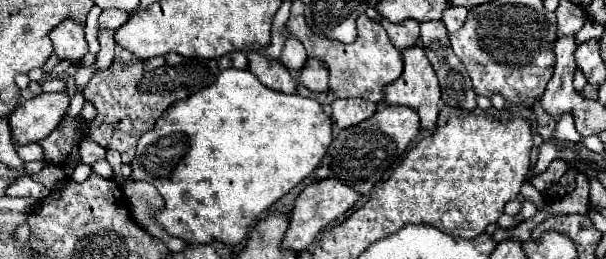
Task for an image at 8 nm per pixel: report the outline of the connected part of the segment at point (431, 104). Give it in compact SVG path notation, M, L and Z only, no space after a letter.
M416 45L414 49L406 49L406 53L402 53L404 57L404 73L398 81L390 83L384 89L384 103L388 105L404 105L410 107L418 113L420 117L420 129L430 133L436 127L436 119L438 119L438 101L440 101L440 85L438 85L438 77L426 57L426 53L422 51L420 45Z

